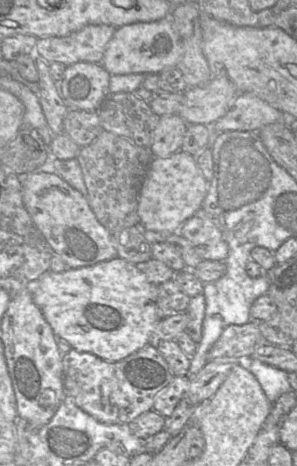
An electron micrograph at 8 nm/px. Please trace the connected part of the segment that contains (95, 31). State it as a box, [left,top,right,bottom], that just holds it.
[35,24,116,66]

